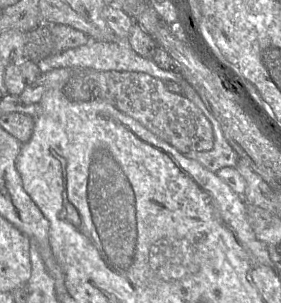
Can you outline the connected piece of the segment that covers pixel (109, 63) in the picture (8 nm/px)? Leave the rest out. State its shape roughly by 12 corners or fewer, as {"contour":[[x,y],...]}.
{"contour":[[91,40],[44,58],[44,69],[143,72],[179,84],[126,40]]}

